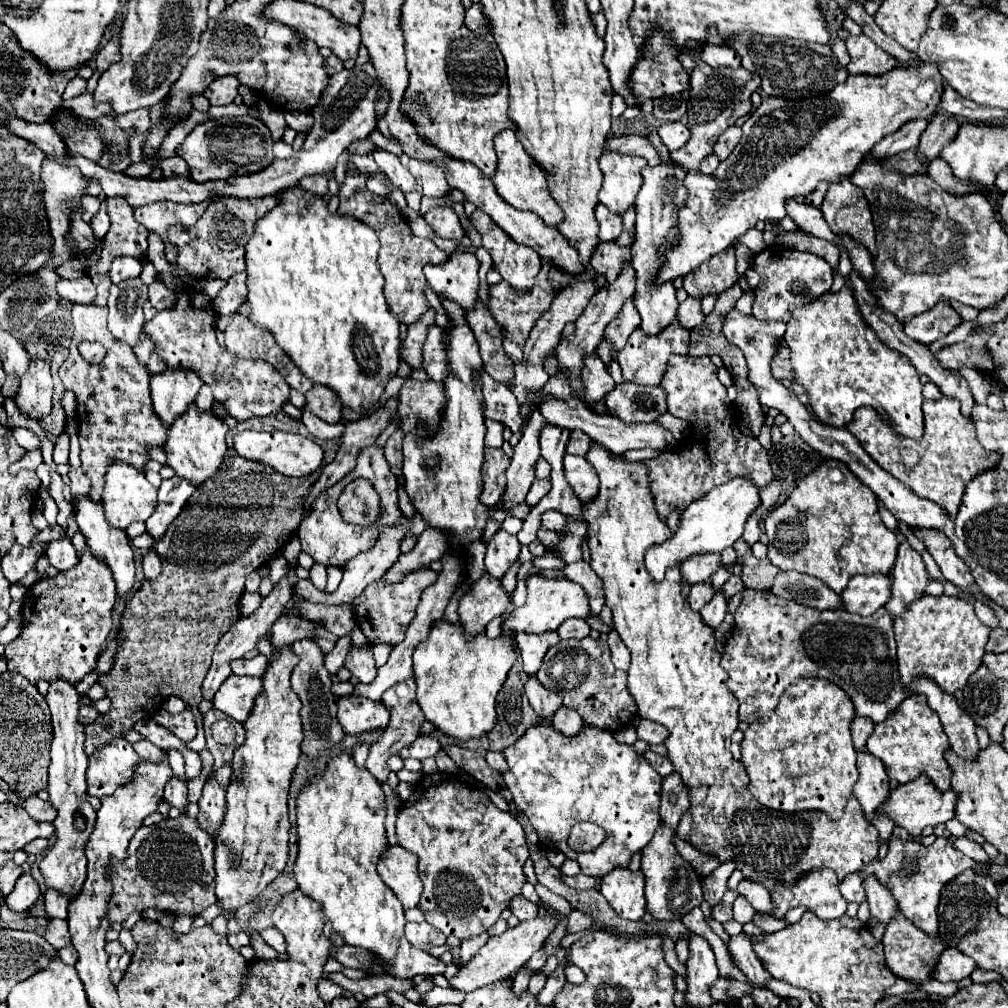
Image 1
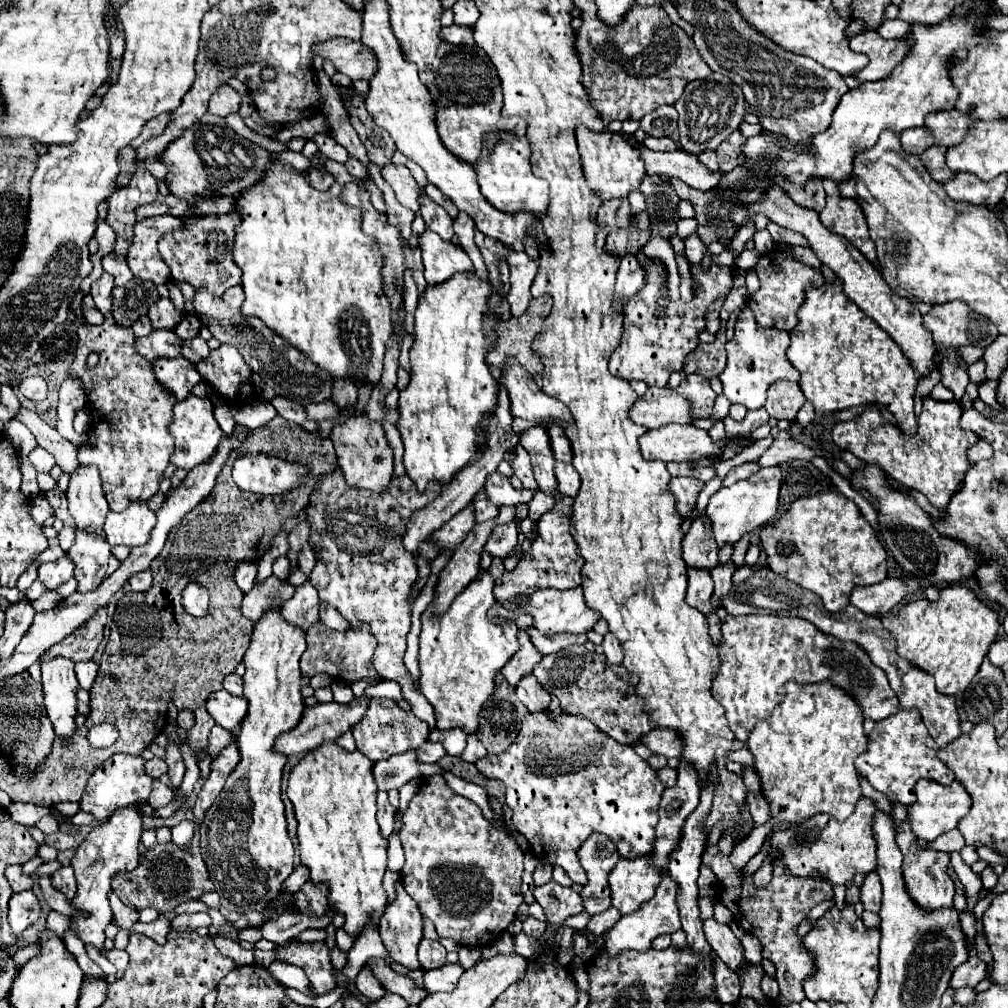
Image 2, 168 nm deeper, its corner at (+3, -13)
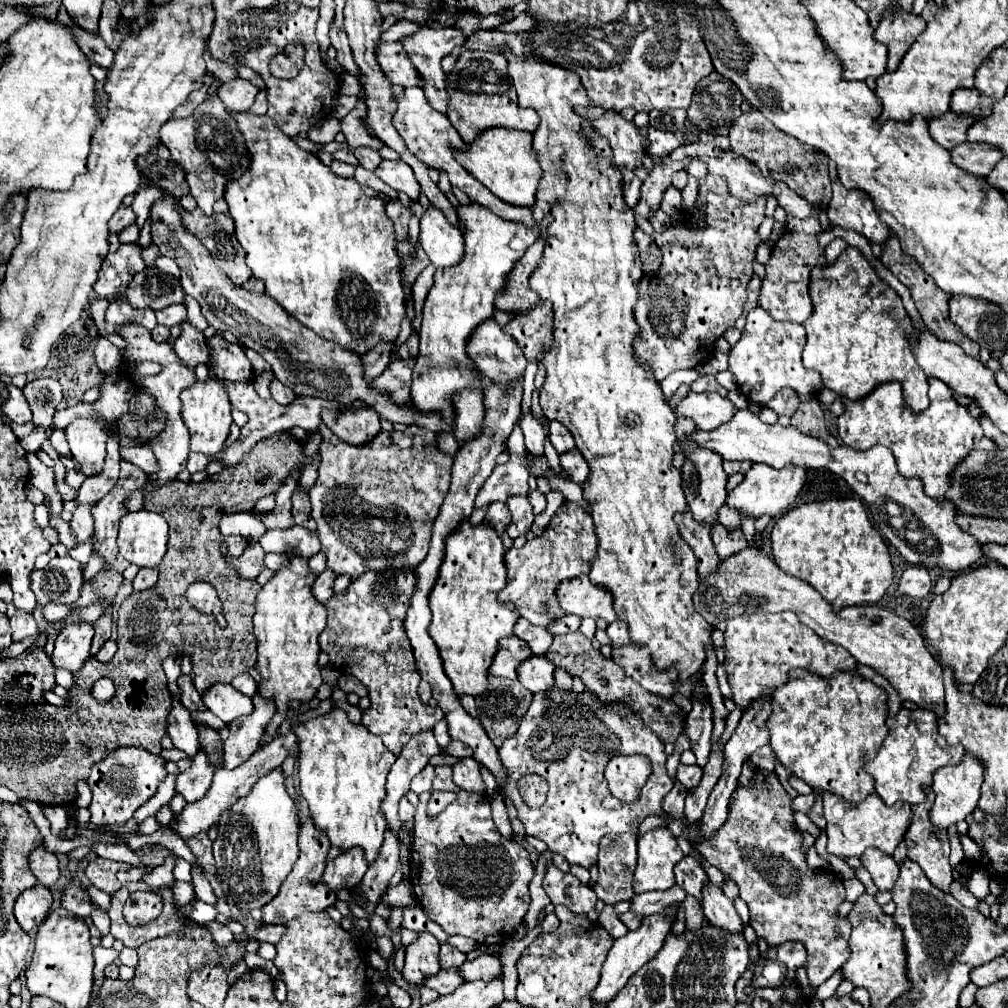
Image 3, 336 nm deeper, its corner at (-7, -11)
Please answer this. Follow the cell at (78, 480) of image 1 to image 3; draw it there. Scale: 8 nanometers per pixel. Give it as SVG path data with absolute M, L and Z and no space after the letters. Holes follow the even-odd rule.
M53 432L49 437L49 441L59 456L66 458L72 457L67 439L64 438L64 434L62 434L62 432Z

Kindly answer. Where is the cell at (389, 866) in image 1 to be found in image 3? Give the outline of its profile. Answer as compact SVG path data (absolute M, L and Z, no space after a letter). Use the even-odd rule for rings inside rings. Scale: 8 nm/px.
M420 932L420 938L406 948L406 964L402 970L406 982L422 986L442 970L438 962L438 946L440 942L432 934Z

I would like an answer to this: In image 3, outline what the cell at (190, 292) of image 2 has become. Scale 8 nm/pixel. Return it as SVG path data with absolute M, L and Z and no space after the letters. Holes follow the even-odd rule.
M160 255L154 262L154 267L158 268L161 272L172 274L176 278L180 278L180 269L171 258Z

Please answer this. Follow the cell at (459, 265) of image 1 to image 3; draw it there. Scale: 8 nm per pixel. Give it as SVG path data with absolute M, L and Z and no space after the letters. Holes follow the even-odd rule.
M428 206L420 218L418 244L436 268L456 266L464 256L464 236L436 206Z

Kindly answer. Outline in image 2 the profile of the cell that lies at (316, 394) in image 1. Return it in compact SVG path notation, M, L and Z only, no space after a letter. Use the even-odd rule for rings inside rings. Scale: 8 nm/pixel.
M342 378L342 380L334 380L334 388L332 388L332 396L330 400L340 408L348 408L356 402L356 396L358 396L358 388L354 384L350 384L348 378Z

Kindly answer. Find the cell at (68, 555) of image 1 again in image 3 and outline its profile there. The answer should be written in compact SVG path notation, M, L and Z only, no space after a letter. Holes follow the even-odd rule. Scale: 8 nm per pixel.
M70 556L54 558L44 570L34 570L30 574L30 586L36 594L36 602L40 608L50 602L74 606L80 598L82 584L82 566Z

